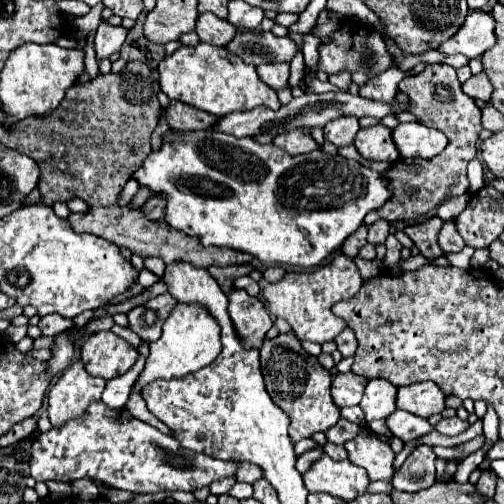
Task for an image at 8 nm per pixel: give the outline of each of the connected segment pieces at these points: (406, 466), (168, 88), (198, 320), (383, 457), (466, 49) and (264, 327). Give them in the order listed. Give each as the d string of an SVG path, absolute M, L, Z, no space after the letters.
M420 444L402 464L400 472L392 478L396 490L418 492L436 482L436 454L430 446Z
M198 44L198 46L182 46L172 56L166 56L160 66L160 86L170 100L180 100L198 110L210 112L214 116L224 116L230 112L248 112L258 106L268 106L278 110L282 104L268 84L264 84L256 68L244 64L236 54L230 54L226 48Z
M178 304L176 310L172 310L172 316L168 316L168 320L164 322L162 336L150 344L150 356L146 358L146 366L140 372L136 386L146 388L154 380L180 380L212 364L220 350L220 326L216 324L216 320L200 306Z
M372 430L368 434L358 434L344 444L348 450L348 460L360 468L366 468L370 480L390 480L394 476L394 452L380 440Z
M474 10L468 14L460 32L456 32L452 40L446 40L440 50L446 54L464 54L468 58L480 58L482 52L496 44L494 26L496 20L490 12Z
M232 290L228 294L230 318L244 346L260 348L266 332L272 328L268 310L258 298L252 298L246 290Z

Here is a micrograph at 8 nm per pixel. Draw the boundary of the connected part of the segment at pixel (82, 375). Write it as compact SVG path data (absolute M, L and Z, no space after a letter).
M74 362L62 372L48 392L48 418L54 428L64 426L68 420L86 416L86 408L98 402L106 382L86 374L82 362Z

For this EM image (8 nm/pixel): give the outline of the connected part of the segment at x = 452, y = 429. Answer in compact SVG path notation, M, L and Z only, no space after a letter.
M454 416L454 418L442 418L436 426L434 426L434 430L436 432L440 432L440 434L446 434L446 436L458 436L458 434L462 434L464 430L468 430L468 422L466 420L460 420L458 416Z

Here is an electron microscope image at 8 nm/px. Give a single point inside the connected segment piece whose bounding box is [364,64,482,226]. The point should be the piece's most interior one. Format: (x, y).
(435, 97)

